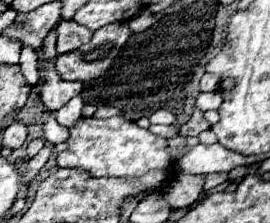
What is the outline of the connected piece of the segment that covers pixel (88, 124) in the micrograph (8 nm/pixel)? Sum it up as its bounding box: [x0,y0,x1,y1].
[57,117,173,179]

